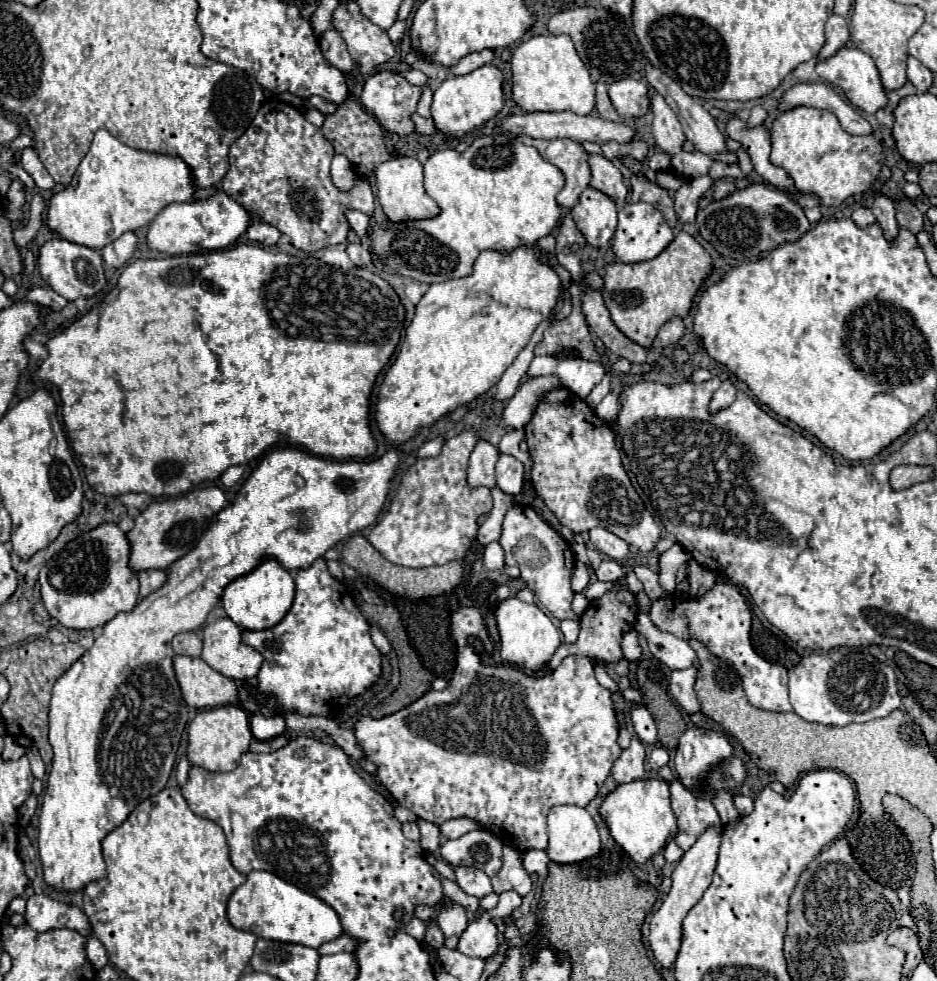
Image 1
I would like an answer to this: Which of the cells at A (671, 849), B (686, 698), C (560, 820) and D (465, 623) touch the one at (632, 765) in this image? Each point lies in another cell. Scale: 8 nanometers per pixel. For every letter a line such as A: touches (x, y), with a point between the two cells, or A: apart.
A: apart
B: apart
C: apart
D: touches (615, 760)

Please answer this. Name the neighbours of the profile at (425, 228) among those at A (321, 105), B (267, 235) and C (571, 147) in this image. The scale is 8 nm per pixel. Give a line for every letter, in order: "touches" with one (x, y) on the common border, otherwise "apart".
A: apart
B: apart
C: touches (563, 184)

